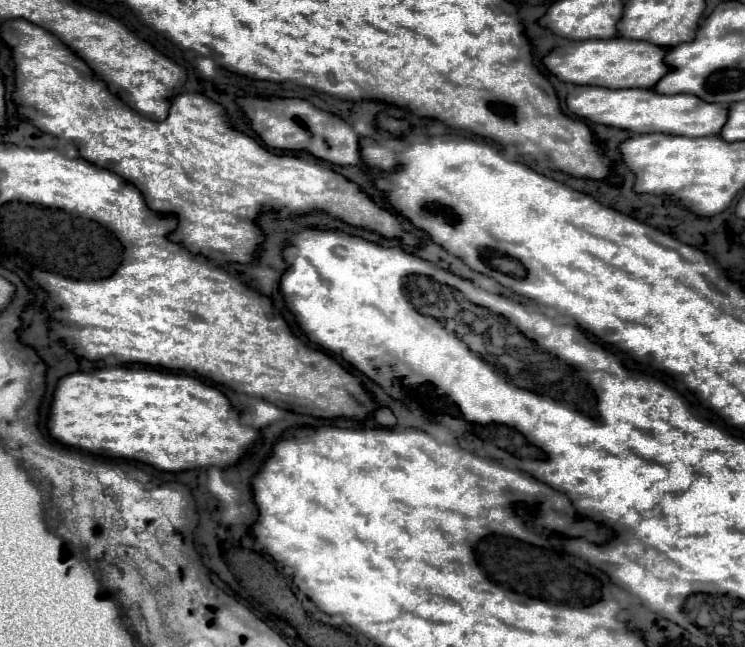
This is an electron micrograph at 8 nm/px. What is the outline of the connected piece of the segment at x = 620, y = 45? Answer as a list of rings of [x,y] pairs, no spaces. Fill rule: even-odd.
[[[618,36],[610,40],[584,40],[572,46],[554,48],[544,58],[544,66],[562,82],[604,88],[654,88],[658,80],[672,70],[664,60],[666,54],[668,48],[644,40],[626,40]]]

